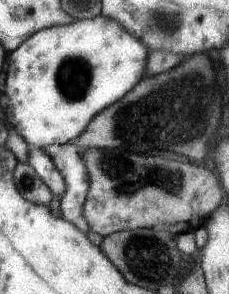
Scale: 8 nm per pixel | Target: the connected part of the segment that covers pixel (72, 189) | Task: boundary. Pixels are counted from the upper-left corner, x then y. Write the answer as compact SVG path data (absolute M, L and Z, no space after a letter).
M73 141L49 145L46 150L54 158L54 164L62 172L68 186L63 197L60 197L61 217L89 234L90 226L83 215L83 205L90 191L90 172L81 151Z

